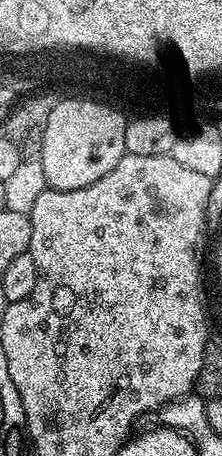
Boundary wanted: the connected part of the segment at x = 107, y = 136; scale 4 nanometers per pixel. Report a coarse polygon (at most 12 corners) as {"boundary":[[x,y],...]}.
{"boundary":[[56,107],[39,157],[51,190],[94,185],[126,153],[126,119]]}

